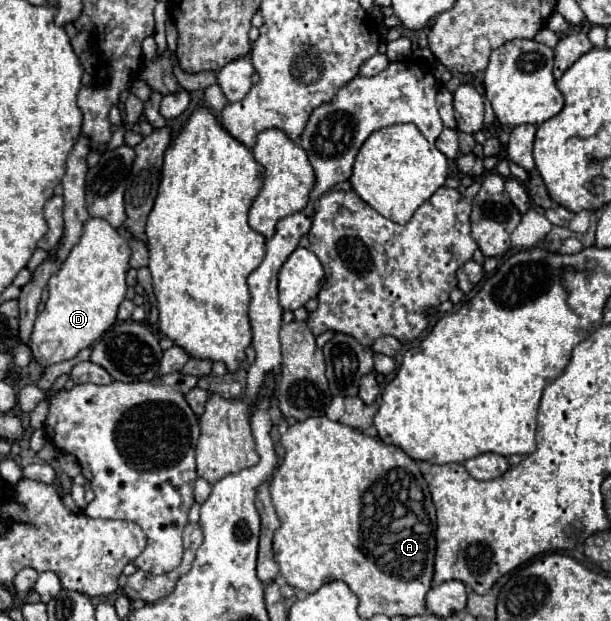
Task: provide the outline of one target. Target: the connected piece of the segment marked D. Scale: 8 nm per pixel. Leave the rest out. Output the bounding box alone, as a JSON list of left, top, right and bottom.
[30,218,130,366]

